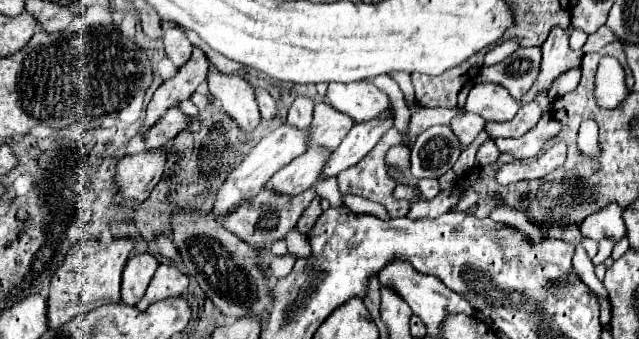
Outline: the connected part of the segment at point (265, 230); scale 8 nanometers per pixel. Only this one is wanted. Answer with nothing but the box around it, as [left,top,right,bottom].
[220,189,313,250]

